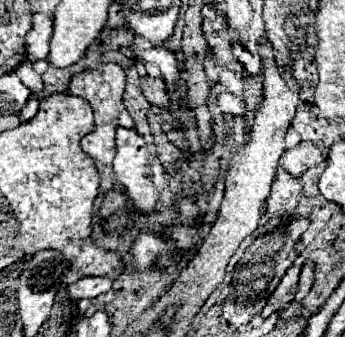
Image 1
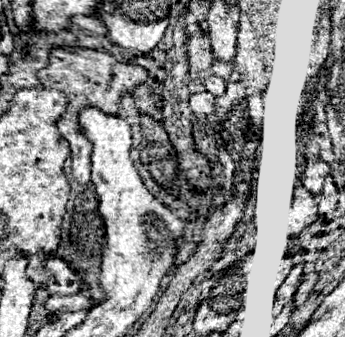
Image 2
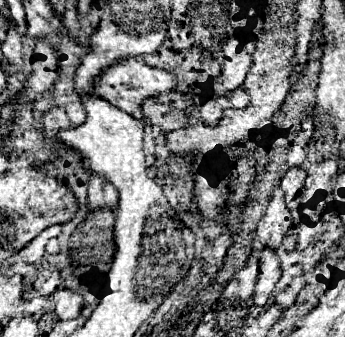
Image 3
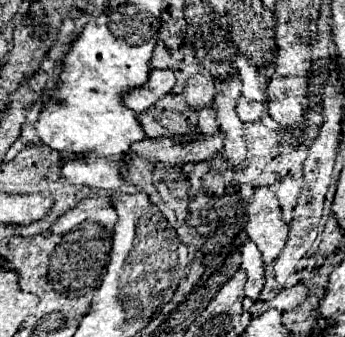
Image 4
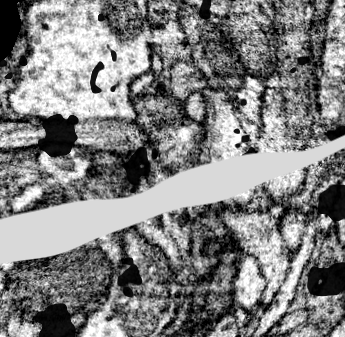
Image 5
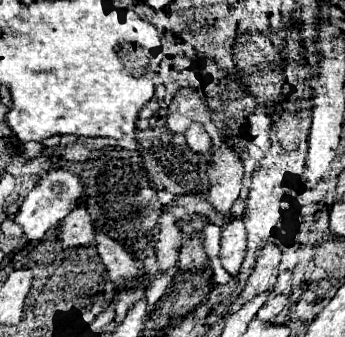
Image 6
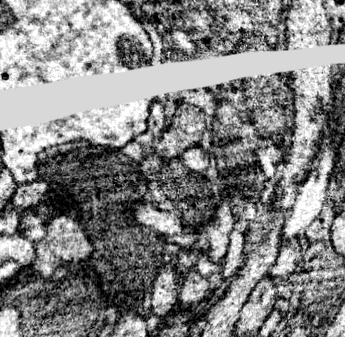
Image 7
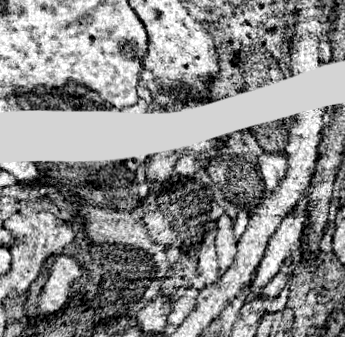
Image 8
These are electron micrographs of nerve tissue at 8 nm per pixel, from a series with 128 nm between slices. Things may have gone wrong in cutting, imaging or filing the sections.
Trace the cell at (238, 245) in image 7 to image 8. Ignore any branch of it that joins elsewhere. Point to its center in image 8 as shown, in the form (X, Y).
(225, 241)

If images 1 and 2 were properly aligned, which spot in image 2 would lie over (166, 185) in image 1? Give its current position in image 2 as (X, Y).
(144, 180)

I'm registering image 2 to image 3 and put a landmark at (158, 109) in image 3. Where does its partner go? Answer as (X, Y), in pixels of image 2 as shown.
(145, 106)

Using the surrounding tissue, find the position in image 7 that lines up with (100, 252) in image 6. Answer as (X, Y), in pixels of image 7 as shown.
(104, 270)

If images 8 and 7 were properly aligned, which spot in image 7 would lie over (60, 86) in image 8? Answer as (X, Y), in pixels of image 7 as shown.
(66, 130)

